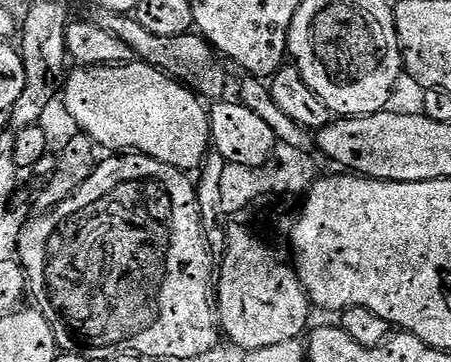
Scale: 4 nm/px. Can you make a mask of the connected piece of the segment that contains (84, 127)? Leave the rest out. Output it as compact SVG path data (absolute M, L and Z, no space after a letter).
M138 60L124 66L89 66L75 68L66 75L61 86L61 102L67 114L79 125L78 129L91 139L96 147L104 146L107 152L134 152L161 160L184 172L198 171L212 149L211 119L208 107L189 86L169 77L148 62Z

